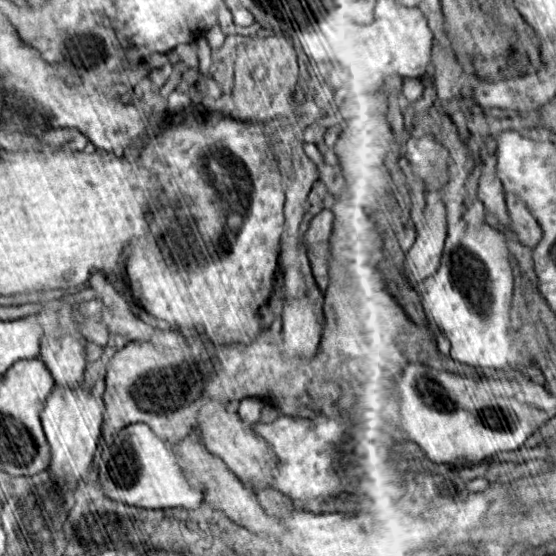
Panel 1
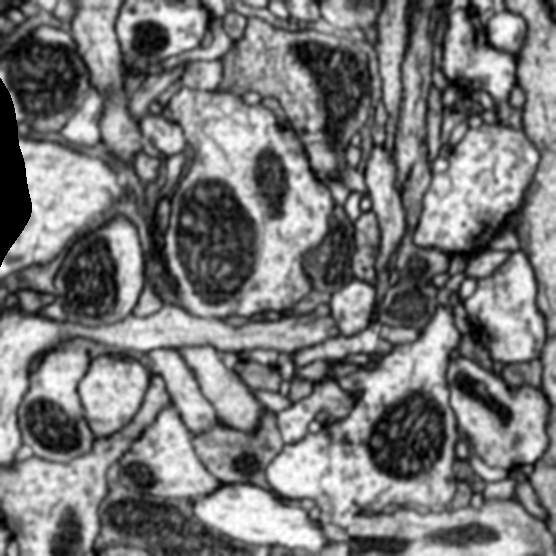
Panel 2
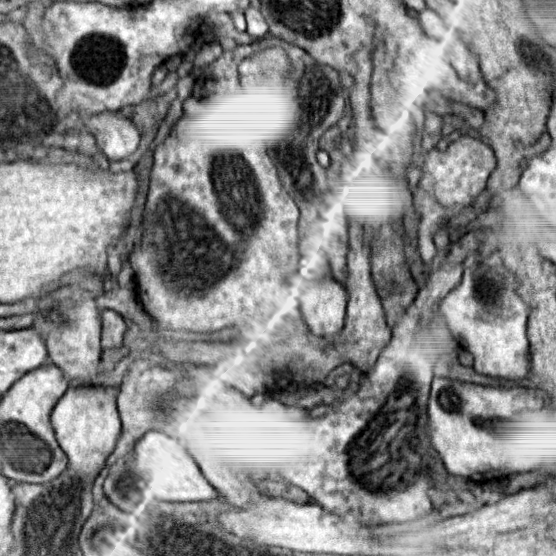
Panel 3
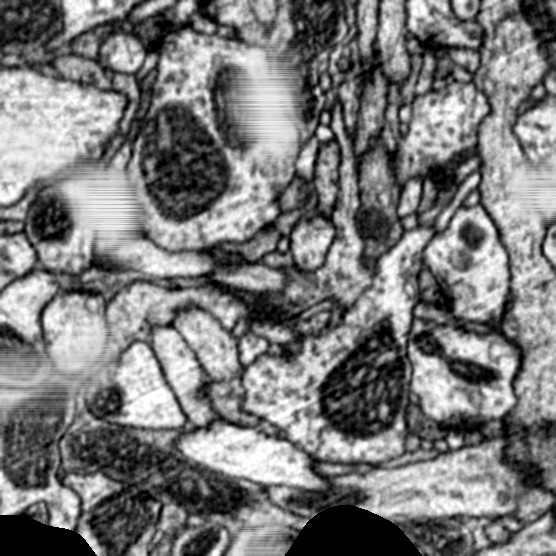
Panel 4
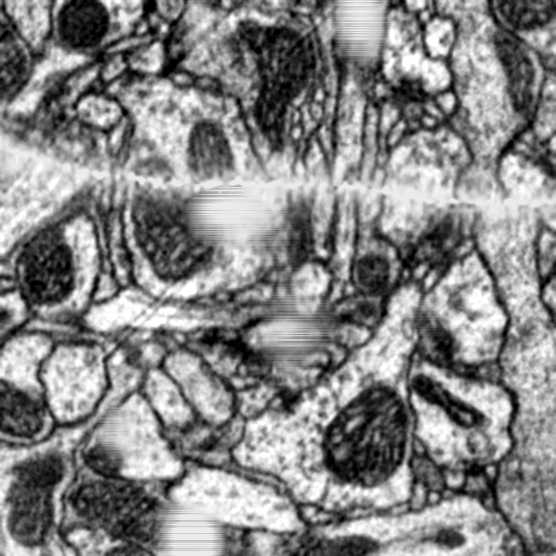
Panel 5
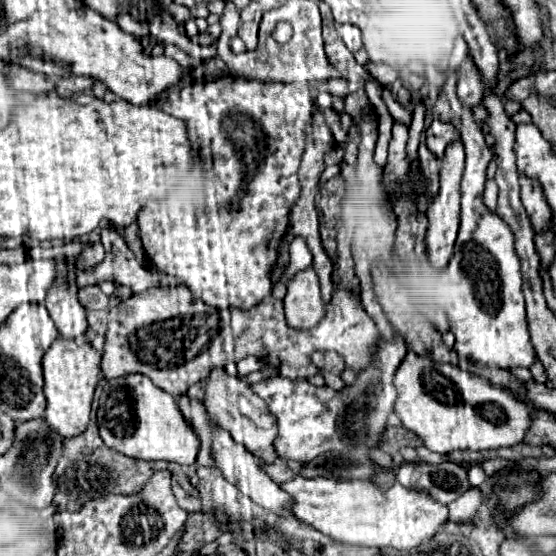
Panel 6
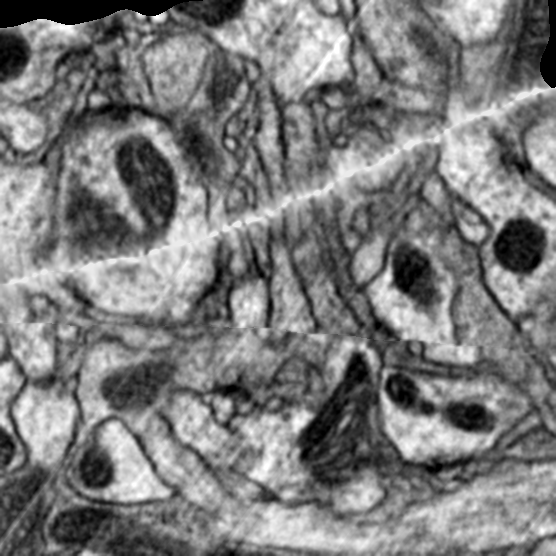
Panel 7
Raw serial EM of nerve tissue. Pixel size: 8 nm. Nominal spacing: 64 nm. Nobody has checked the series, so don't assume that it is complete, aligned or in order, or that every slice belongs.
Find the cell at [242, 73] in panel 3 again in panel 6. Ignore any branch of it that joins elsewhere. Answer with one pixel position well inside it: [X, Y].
[303, 59]

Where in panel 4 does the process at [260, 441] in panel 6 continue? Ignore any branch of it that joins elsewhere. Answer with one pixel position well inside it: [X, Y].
[218, 351]

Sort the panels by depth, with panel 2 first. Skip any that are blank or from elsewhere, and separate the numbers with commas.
2, 5, 4, 3, 7, 1, 6

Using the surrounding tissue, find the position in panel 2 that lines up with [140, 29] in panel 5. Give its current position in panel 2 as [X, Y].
[204, 48]

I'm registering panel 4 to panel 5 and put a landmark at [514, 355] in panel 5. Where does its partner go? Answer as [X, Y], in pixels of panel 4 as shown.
[515, 312]

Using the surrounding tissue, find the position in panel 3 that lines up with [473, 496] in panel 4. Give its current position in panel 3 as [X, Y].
[504, 550]

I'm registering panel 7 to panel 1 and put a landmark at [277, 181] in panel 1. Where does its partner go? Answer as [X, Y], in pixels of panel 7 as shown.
[199, 176]

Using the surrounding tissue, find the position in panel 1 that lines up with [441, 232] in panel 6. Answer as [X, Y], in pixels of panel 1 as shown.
[429, 242]

